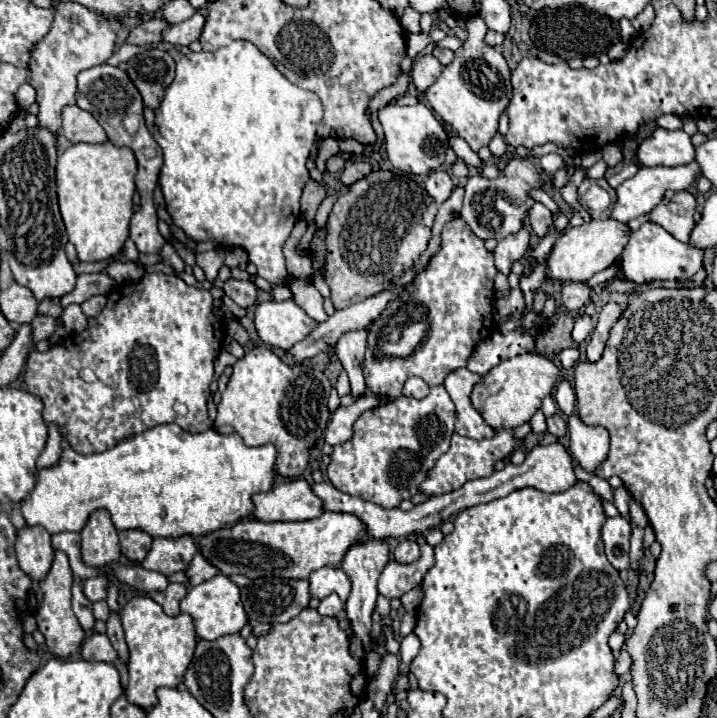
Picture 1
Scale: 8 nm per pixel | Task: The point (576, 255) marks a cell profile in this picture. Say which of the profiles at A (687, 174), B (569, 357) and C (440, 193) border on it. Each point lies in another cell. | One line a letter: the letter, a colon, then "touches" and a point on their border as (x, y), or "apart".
A: touches (618, 220)
B: apart
C: apart

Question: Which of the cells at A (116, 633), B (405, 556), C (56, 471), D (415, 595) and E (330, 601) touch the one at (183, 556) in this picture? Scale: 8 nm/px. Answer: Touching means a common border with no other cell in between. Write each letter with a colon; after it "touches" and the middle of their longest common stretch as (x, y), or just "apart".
A: apart
B: apart
C: touches (176, 537)
D: apart
E: apart

